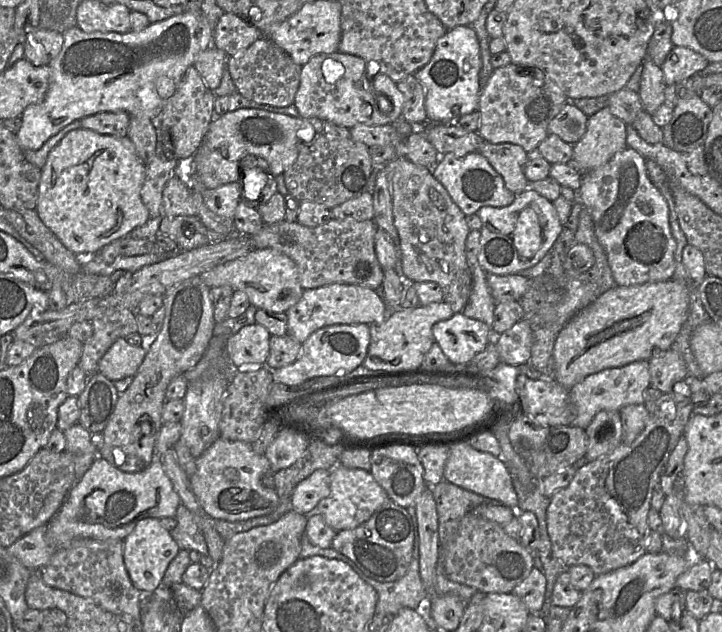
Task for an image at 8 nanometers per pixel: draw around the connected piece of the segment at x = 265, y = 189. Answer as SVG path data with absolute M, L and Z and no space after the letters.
M254 165L241 168L241 199L247 205L257 208L277 192L275 178L267 171L261 172Z

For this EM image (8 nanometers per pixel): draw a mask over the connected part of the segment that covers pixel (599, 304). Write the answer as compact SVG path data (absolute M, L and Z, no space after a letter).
M674 279L633 286L616 285L606 291L577 312L559 332L553 349L555 380L566 389L571 389L591 374L636 361L648 361L656 352L671 349L688 317L690 293L688 283Z

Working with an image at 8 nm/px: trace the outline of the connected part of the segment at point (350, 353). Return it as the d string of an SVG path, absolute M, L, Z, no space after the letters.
M341 324L320 328L302 343L300 355L294 363L270 370L273 381L297 386L316 377L345 375L363 364L369 344L370 326L367 324Z

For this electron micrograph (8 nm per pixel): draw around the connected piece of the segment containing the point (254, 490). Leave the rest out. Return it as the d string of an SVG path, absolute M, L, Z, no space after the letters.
M218 437L198 458L196 471L189 477L194 495L204 511L214 519L229 522L245 521L268 515L280 504L275 489L262 484L262 477L271 471L265 455L257 454L251 444Z

